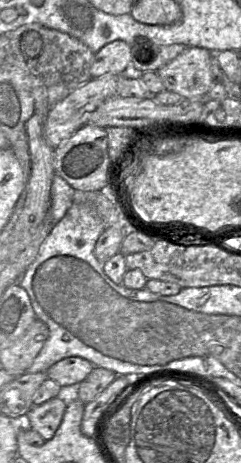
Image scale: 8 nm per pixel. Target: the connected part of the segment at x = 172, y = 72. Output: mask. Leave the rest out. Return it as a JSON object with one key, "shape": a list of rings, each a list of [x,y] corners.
{"shape":[[[188,47],[184,52],[179,54],[175,59],[173,59],[172,61],[170,61],[169,63],[164,65],[163,67],[161,67],[157,71],[159,77],[161,78],[161,80],[162,80],[164,86],[165,86],[165,89],[167,91],[175,92],[175,93],[181,95],[185,99],[205,99],[207,97],[207,94],[209,93],[209,91],[211,90],[211,88],[213,87],[213,85],[216,82],[215,78],[212,74],[212,55],[213,54],[217,54],[217,53],[212,53],[210,50],[208,50],[206,48],[202,48],[202,47]]]}

